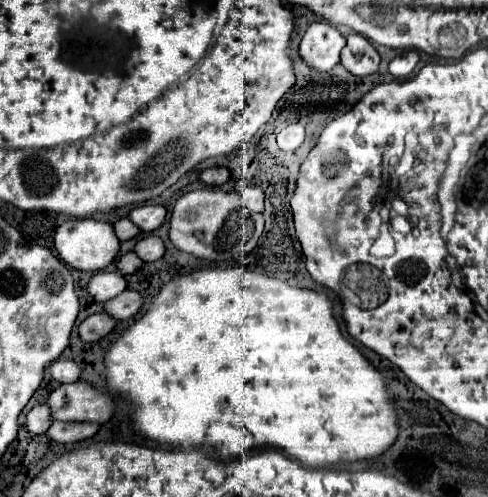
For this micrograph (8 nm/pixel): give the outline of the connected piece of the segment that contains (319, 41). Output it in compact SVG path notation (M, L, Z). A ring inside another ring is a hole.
M315 20L309 24L299 50L301 58L311 68L327 72L335 64L339 64L339 54L343 46L345 38L335 26L331 26L327 20Z

